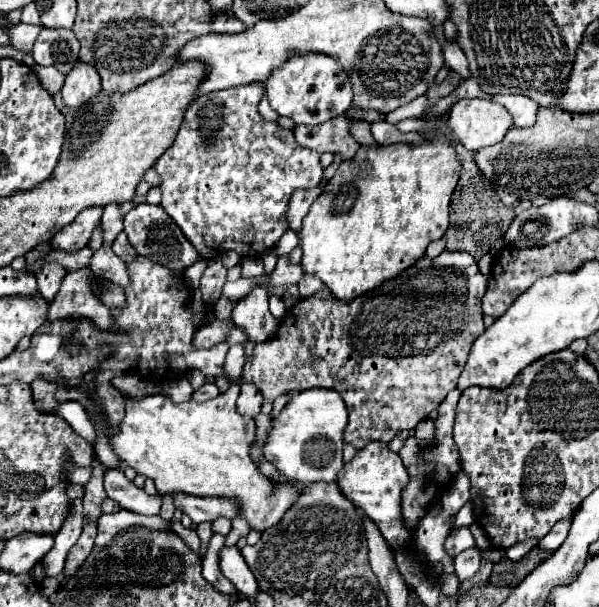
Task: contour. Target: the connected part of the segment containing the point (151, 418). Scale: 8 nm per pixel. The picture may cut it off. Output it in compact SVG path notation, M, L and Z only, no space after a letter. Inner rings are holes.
M232 383L226 393L206 403L172 403L164 395L142 401L126 399L126 417L120 433L110 435L116 455L138 475L150 477L158 493L190 493L198 497L230 497L242 505L242 517L252 529L266 531L298 501L296 485L274 485L274 479L260 473L250 457L256 423L236 413L240 383Z

